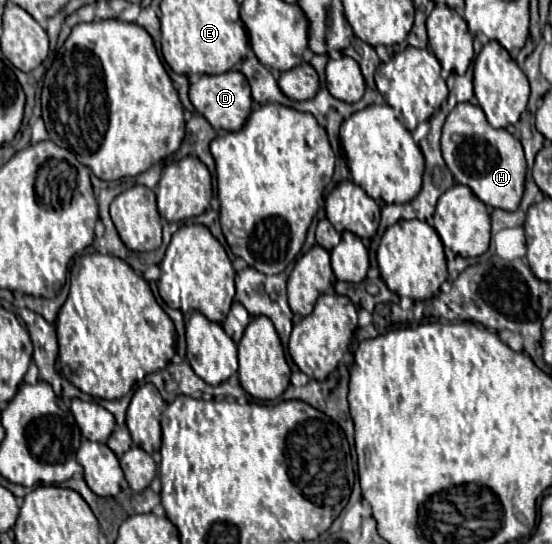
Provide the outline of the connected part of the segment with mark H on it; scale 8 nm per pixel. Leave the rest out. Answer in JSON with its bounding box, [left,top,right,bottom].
[441,102,527,212]

